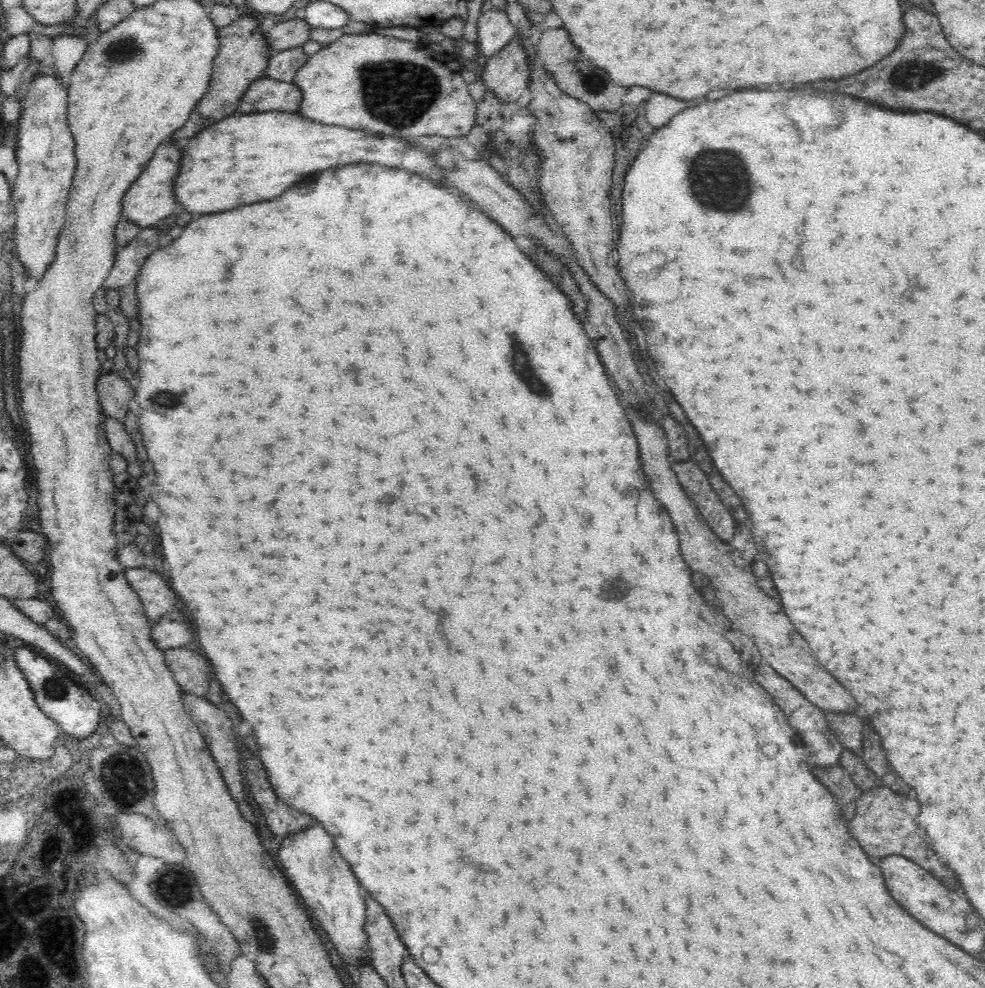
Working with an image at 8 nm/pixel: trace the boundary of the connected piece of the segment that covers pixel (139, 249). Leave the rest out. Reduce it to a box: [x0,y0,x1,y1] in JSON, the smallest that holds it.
[103,227,159,292]

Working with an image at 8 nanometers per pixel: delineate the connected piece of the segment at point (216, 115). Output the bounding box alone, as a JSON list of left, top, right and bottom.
[165,16,270,142]

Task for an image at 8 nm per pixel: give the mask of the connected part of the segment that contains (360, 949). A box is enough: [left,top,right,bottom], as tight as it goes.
[278,820,368,963]

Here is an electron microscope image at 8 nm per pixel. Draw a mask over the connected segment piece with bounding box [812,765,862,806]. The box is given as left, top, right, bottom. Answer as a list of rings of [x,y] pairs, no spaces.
[[[839,765],[831,767],[812,767],[812,772],[838,800],[842,800],[840,806],[852,802],[852,800],[846,800],[846,798],[850,798],[850,796],[858,798],[858,796],[862,794],[862,791],[856,787],[852,781],[850,773]]]

